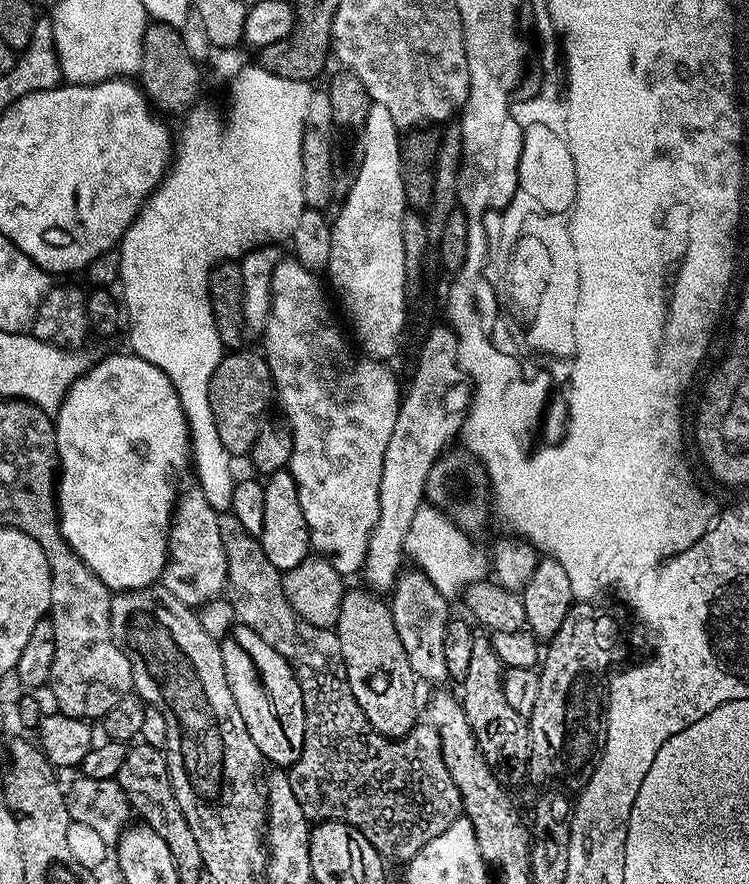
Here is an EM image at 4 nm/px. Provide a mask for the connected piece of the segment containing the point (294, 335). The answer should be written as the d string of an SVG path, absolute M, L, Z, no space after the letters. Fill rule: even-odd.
M284 258L281 259L280 265L274 270L272 275L272 309L270 310L270 318L268 319L268 325L264 331L262 337L262 343L264 343L264 348L262 347L262 355L265 360L268 361L268 369L272 375L272 383L274 385L274 396L278 401L280 400L280 408L284 411L283 419L286 421L289 428L292 430L292 441L294 442L294 454L290 458L288 463L288 468L291 471L294 482L298 486L298 502L302 502L302 514L306 518L306 526L308 527L308 538L310 541L310 548L313 553L325 556L332 566L343 576L350 576L350 574L356 572L359 573L363 569L364 560L366 558L366 550L368 549L368 539L370 534L374 530L374 526L378 522L378 506L380 505L380 483L382 482L382 462L386 458L386 446L390 443L390 434L394 434L394 421L398 419L398 410L400 409L400 402L402 399L402 384L396 381L396 376L387 368L385 361L380 358L373 358L367 354L361 354L359 351L352 352L353 345L350 343L348 345L348 340L344 337L344 332L340 329L340 324L336 321L336 316L332 313L332 308L328 305L328 300L324 297L324 288L319 284L317 273L310 271L306 266L302 266L294 258Z

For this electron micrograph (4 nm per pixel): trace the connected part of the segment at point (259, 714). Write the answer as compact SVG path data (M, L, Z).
M239 622L233 624L219 646L230 694L234 694L238 714L242 714L250 738L254 738L254 746L258 746L267 763L269 760L280 770L291 769L302 754L304 741L304 699L291 666L274 646L268 645L250 626Z

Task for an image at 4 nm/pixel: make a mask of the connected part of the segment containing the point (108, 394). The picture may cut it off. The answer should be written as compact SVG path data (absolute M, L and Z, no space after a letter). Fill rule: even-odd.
M109 354L94 365L89 372L82 373L70 386L60 403L60 411L55 413L56 426L56 459L58 461L58 519L60 529L66 538L66 542L74 552L98 574L98 578L113 593L129 592L139 588L151 588L163 577L164 563L168 557L168 528L172 524L172 509L176 507L178 499L178 487L176 488L176 475L190 464L190 437L188 423L182 410L182 402L178 402L178 394L158 370L150 362L146 362L141 356L127 354L128 356L115 356Z

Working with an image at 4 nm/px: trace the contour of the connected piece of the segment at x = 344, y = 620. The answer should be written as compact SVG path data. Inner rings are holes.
M363 587L345 591L342 598L342 606L338 614L338 622L334 625L334 631L338 642L342 646L342 658L346 666L346 678L350 682L350 690L370 726L378 730L380 736L399 738L411 732L417 727L416 720L416 684L418 677L416 671L410 666L406 658L406 650L402 650L402 638L398 638L398 630L394 626L392 609L384 604L379 595Z

